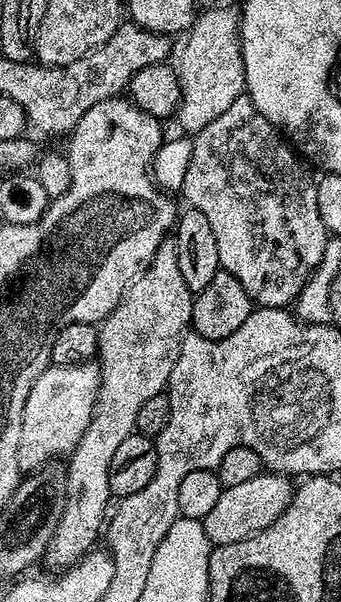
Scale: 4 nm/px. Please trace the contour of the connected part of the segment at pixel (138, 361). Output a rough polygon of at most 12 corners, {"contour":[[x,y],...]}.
{"contour":[[166,239],[99,322],[100,390],[42,558],[101,540],[118,443],[167,390],[194,295]]}

